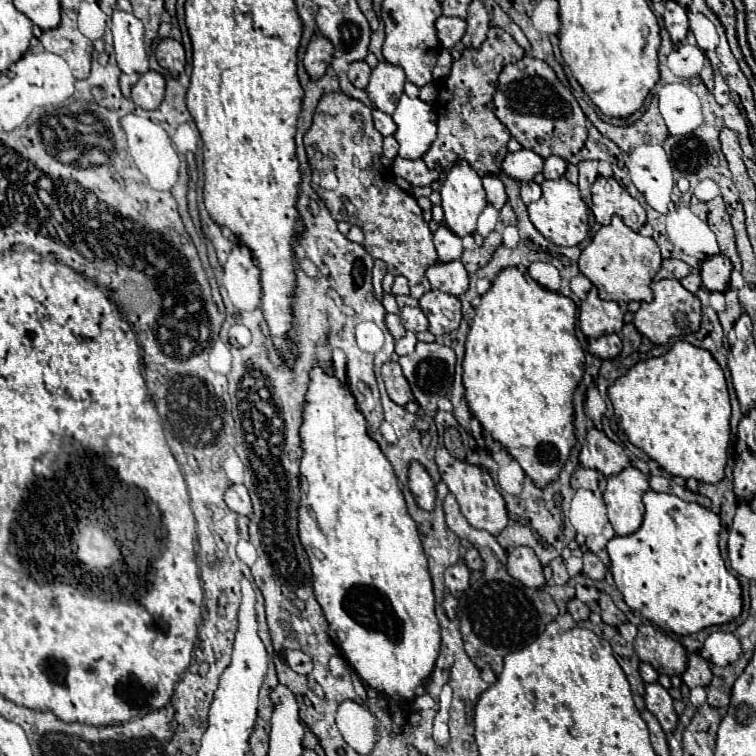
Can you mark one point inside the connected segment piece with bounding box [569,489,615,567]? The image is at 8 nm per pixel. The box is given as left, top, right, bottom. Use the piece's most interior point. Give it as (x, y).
(588, 515)

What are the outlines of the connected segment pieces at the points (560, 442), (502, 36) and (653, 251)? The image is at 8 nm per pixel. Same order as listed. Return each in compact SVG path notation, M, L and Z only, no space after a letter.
M503 269L495 281L491 283L491 289L481 295L481 303L479 307L475 309L475 317L473 317L473 325L469 329L469 335L467 335L467 341L465 341L465 359L463 359L463 385L467 389L467 405L471 409L471 413L481 421L481 427L485 427L485 431L489 431L493 435L493 439L497 439L503 447L507 447L509 455L513 459L517 459L523 467L523 471L539 485L539 487L545 487L549 481L557 479L559 471L563 469L567 457L569 457L569 451L575 443L575 437L573 437L573 391L575 387L579 385L581 377L583 377L583 365L585 365L585 355L583 355L583 349L575 337L575 303L561 295L561 293L555 293L555 291L549 291L545 287L541 287L535 279L531 279L531 275L527 271L521 271L521 269Z
M497 27L489 31L487 41L479 49L463 49L459 61L453 61L451 73L445 79L445 91L449 95L441 95L439 101L443 107L437 109L439 137L423 155L427 167L443 171L457 159L467 159L481 177L501 173L501 161L507 155L507 141L511 139L511 133L493 113L493 93L499 85L499 73L503 67L521 61L523 57L523 47L515 45L515 39Z
M619 215L611 219L607 227L601 227L591 243L579 257L581 273L599 289L601 299L629 303L629 301L651 301L651 281L661 267L661 253L651 237L643 237L639 231L629 229Z

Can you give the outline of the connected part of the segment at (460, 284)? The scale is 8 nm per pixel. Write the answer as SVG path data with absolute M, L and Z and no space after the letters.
M459 259L449 263L441 263L441 261L433 263L431 267L427 267L425 277L429 279L433 289L449 293L449 295L461 295L469 287L467 271Z

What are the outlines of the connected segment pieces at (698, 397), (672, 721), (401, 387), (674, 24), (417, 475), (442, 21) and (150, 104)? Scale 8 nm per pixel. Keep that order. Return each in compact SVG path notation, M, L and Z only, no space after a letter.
M675 341L673 347L653 359L639 361L625 375L621 375L609 389L607 395L613 403L619 427L625 431L629 441L655 459L669 475L679 475L683 479L695 477L705 483L719 483L723 479L729 447L729 391L723 369L715 357L701 347L691 345L689 341Z
M647 683L643 699L645 699L647 709L659 719L663 731L665 733L673 731L677 725L677 713L673 709L673 699L667 693L667 689L661 687L659 683Z
M387 361L381 369L381 375L383 375L383 381L385 381L385 387L387 387L387 393L389 397L397 403L397 405L405 405L409 401L413 401L413 393L411 393L411 387L407 383L407 379L403 377L403 371L401 371L401 365L397 361Z
M675 1L665 3L663 23L665 23L667 33L671 35L673 45L679 45L685 41L685 37L689 33L689 23L687 23L687 11L679 3L675 3Z
M411 461L409 465L409 489L421 509L431 511L435 503L435 483L431 475L425 471L425 467L417 461Z
M441 15L435 21L435 29L437 29L441 47L451 49L463 39L463 33L467 31L467 23L465 23L465 19L459 19L459 17L443 17Z
M147 71L131 89L131 99L141 109L157 109L165 97L165 77L157 71Z

